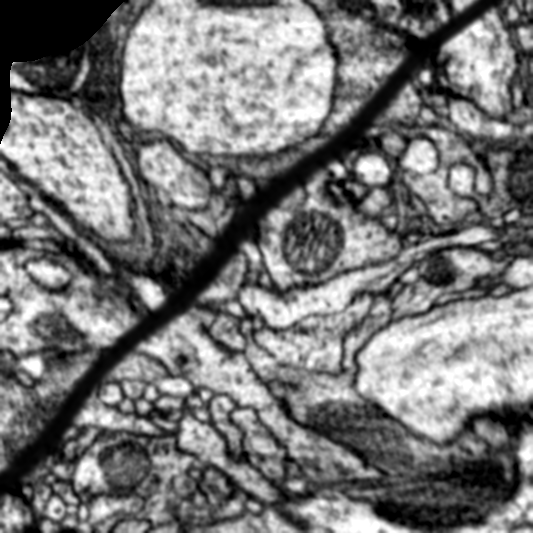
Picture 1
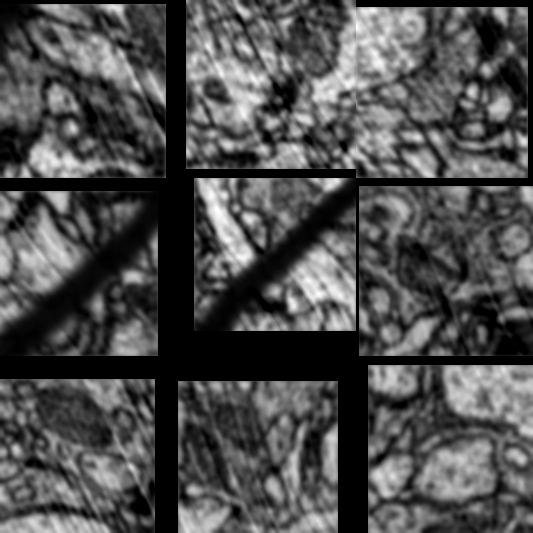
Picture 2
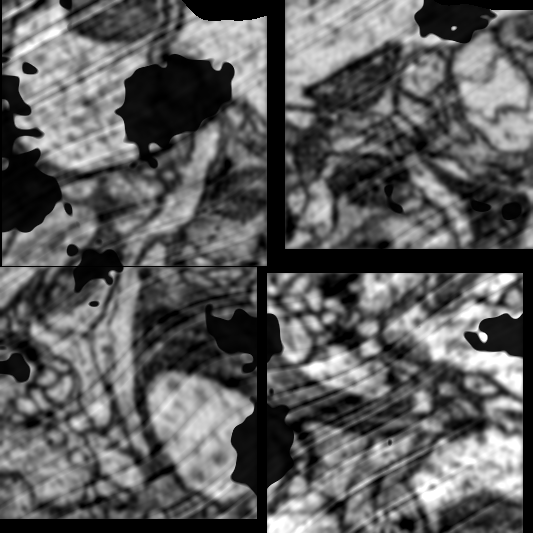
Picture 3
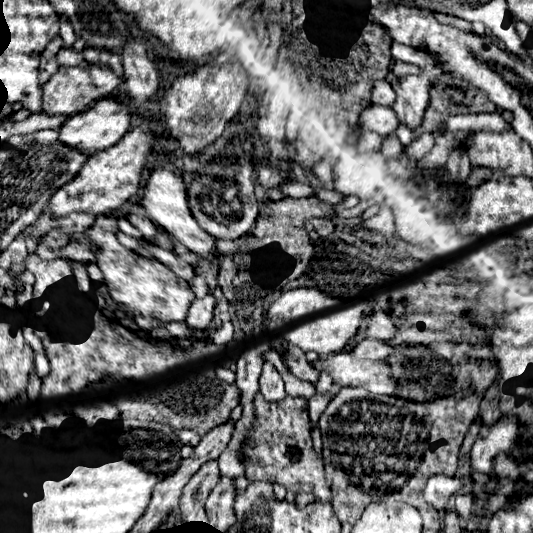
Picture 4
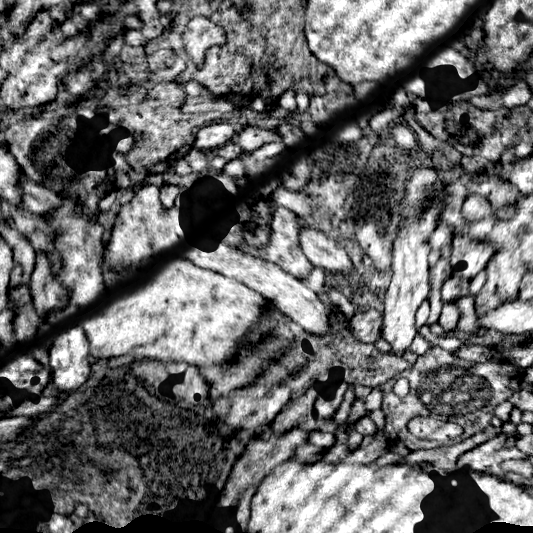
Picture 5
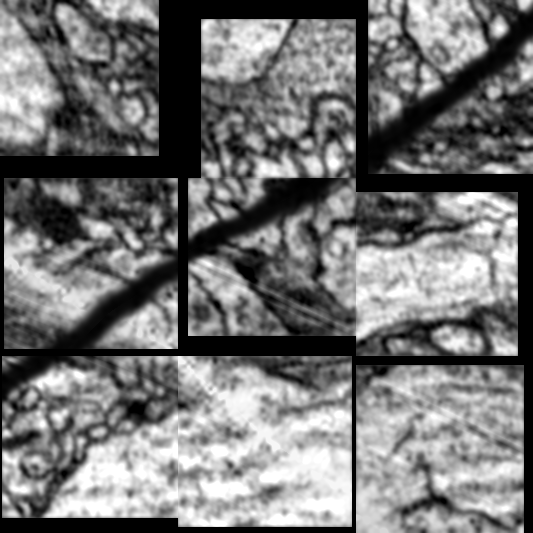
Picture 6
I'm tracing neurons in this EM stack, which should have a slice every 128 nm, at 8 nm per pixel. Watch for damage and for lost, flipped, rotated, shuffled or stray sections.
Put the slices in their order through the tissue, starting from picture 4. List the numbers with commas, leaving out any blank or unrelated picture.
4, 3, 2, 5, 1, 6

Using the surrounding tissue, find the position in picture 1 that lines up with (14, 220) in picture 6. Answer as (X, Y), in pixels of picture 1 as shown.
(85, 311)

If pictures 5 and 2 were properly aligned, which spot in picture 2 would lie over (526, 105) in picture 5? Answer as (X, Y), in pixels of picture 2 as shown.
(384, 495)

